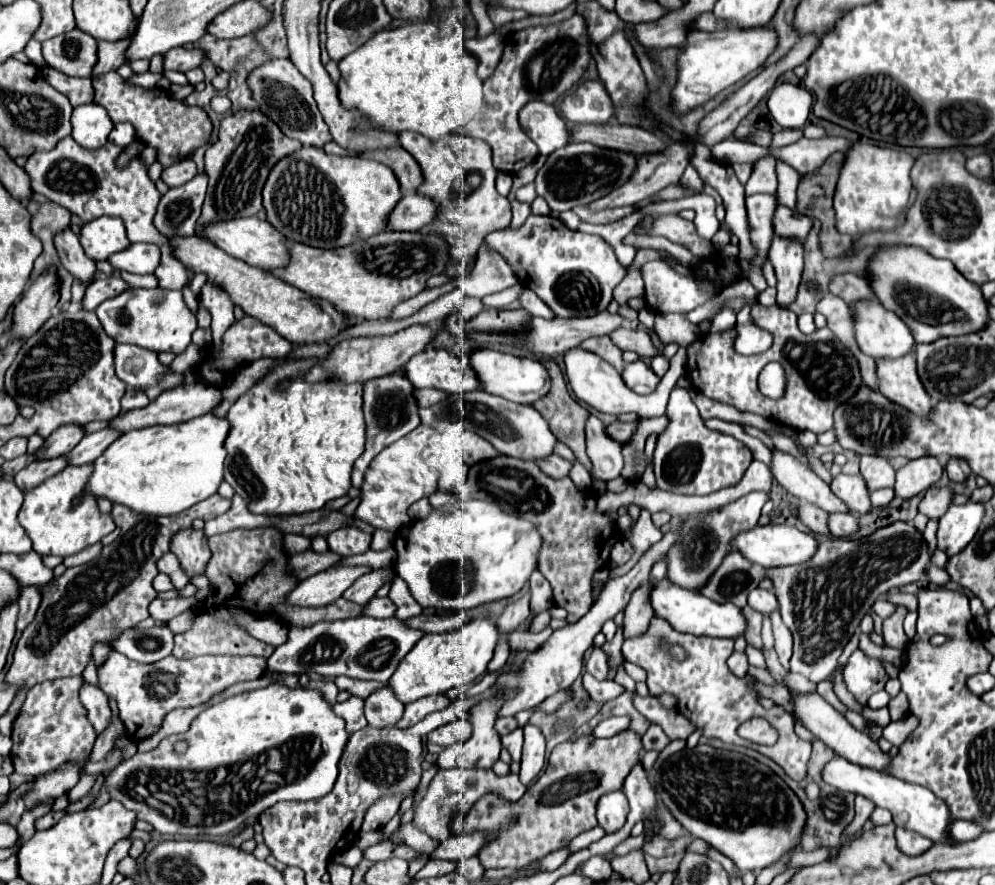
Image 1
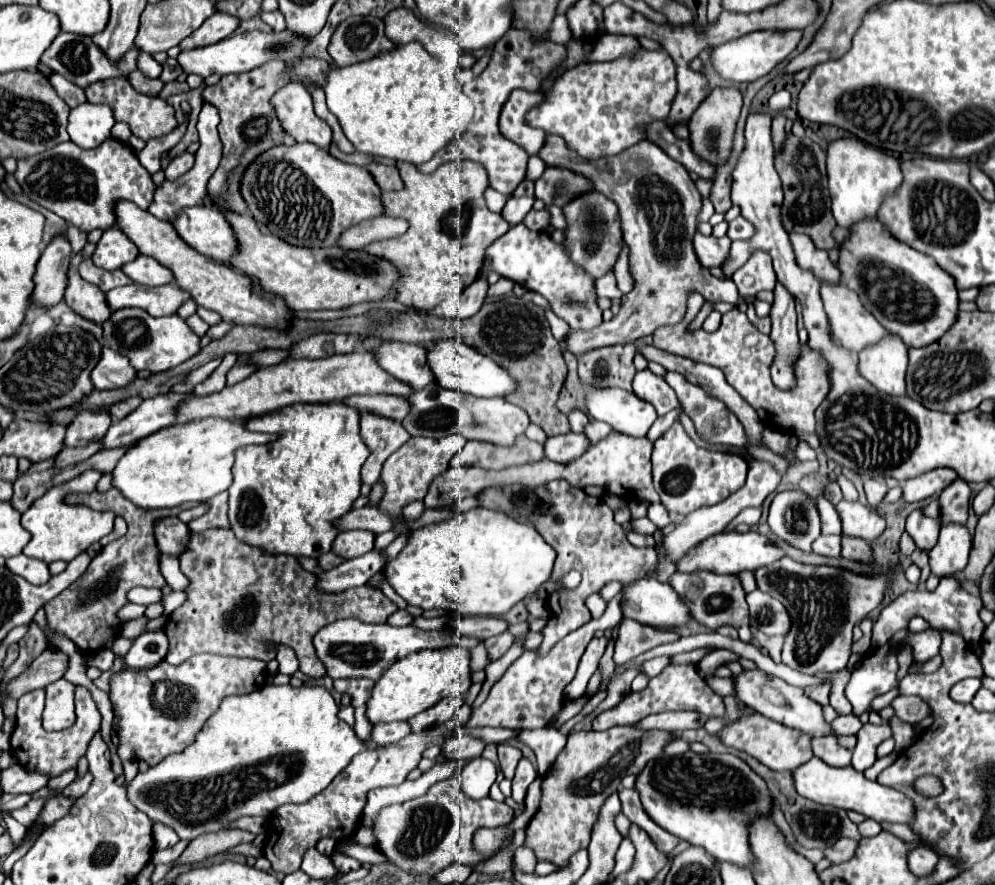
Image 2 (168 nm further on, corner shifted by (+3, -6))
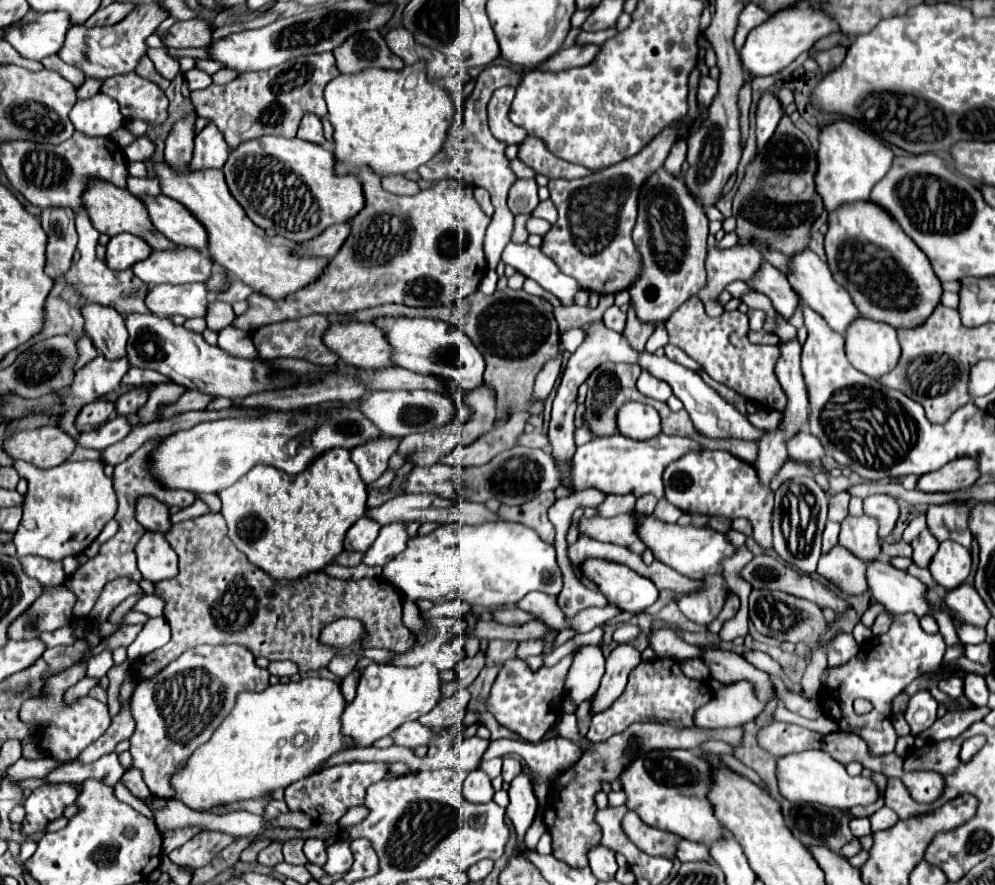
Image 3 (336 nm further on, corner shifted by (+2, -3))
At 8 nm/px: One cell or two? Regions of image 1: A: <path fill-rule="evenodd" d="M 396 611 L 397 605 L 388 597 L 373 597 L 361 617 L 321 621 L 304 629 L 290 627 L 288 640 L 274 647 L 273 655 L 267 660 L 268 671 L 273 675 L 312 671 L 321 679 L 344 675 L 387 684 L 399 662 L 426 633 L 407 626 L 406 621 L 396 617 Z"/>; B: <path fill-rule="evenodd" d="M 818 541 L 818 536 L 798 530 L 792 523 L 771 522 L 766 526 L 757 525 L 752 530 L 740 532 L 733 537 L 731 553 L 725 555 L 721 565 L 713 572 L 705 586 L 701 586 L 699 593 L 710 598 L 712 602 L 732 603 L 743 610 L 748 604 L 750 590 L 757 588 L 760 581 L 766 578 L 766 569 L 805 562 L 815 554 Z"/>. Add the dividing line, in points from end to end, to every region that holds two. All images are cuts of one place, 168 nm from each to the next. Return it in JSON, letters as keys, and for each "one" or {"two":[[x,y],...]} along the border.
{"A":{"two":[[364,615],[380,618],[395,617]]},"B":{"two":[[732,551],[740,552],[765,569]]}}

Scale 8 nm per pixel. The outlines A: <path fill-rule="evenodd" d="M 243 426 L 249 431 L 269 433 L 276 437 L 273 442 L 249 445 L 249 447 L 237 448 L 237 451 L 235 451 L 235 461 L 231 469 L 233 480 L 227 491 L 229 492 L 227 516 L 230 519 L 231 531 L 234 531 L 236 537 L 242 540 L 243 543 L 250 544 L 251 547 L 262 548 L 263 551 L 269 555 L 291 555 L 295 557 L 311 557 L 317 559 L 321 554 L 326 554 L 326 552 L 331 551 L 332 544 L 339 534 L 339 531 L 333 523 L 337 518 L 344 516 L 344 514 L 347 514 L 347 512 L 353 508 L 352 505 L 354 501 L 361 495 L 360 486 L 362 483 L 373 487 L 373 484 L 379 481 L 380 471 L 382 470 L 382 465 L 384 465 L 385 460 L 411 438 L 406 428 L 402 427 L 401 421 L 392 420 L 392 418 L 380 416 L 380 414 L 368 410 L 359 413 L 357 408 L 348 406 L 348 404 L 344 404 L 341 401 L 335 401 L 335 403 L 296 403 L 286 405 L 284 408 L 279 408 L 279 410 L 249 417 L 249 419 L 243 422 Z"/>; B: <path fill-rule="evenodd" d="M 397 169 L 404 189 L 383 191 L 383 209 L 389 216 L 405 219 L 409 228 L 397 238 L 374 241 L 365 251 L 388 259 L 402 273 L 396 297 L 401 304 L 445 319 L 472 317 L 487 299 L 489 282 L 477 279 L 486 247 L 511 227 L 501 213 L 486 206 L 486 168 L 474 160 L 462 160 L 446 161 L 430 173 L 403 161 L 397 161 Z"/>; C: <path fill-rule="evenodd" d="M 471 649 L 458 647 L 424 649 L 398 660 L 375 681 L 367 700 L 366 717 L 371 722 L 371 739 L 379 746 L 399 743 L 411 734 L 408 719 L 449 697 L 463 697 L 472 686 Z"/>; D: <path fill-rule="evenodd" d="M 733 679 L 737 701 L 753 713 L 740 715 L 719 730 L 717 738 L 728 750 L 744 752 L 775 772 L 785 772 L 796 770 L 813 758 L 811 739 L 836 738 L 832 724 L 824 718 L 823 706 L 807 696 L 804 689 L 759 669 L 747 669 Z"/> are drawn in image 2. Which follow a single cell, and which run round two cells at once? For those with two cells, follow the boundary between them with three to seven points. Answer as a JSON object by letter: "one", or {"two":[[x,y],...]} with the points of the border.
{"A":{"two":[[361,413],[359,433],[369,450],[367,458],[360,466],[359,476],[362,482]]},"B":{"two":[[477,279],[460,293],[449,296],[425,311]]},"C":{"two":[[406,721],[394,720],[392,722],[371,724]]},"D":{"two":[[753,711],[784,725],[799,729],[811,738]]}}

